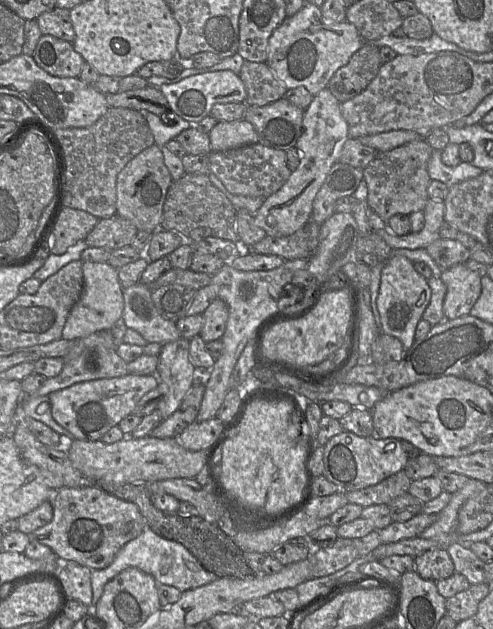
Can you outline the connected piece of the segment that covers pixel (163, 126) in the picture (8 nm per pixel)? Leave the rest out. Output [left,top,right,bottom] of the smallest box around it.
[142,110,194,147]

